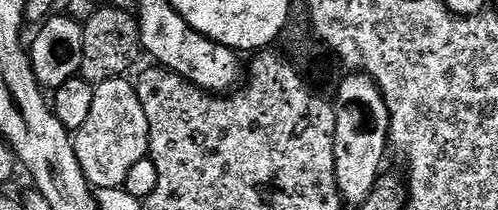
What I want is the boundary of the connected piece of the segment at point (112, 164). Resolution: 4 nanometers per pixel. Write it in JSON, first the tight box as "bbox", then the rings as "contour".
{"bbox":[72,77,149,189],"contour":[[[118,77],[105,80],[93,87],[90,112],[87,113],[86,120],[75,132],[75,138],[72,140],[77,161],[82,167],[86,181],[93,189],[122,188],[131,169],[147,159],[149,152],[149,112],[143,109],[141,98],[137,96],[136,86],[132,82],[129,84],[125,79],[127,78]]]}

